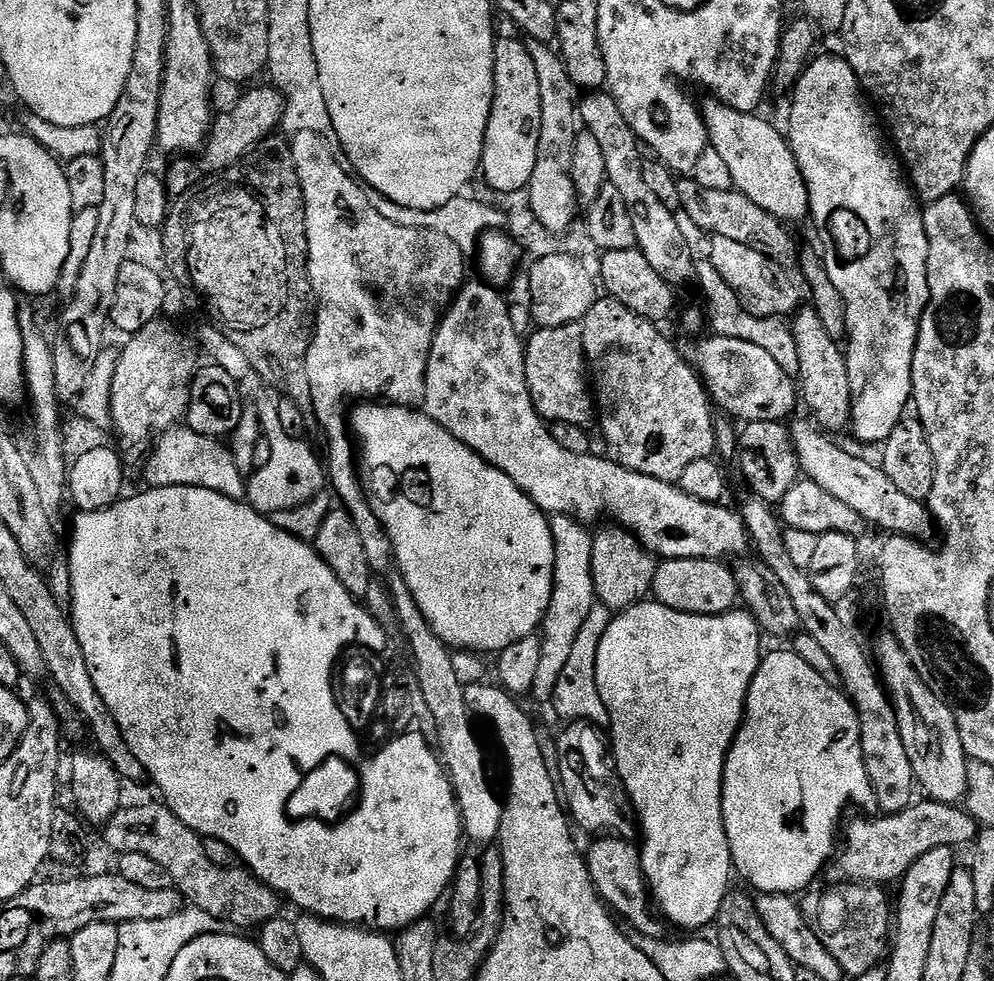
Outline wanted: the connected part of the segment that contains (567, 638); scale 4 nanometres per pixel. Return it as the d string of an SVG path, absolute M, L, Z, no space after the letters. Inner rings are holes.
M553 515L552 537L554 538L554 590L550 594L550 606L544 615L542 625L542 659L538 662L538 674L534 678L531 699L551 701L554 686L558 686L558 674L570 659L578 630L586 622L590 610L597 604L592 573L592 537L593 533L581 524L575 516Z

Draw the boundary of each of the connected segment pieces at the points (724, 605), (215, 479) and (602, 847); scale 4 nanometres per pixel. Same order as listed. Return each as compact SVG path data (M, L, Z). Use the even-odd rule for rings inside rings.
M702 558L660 560L656 566L651 595L655 603L665 604L679 612L699 616L723 616L738 604L736 573L727 563Z
M175 426L156 436L143 468L148 479L147 487L150 488L198 486L202 490L226 494L226 498L235 500L244 500L246 496L246 476L238 470L231 447L217 437L203 436L187 426Z
M604 834L593 840L596 841L586 848L586 859L592 884L601 900L618 916L620 914L631 929L642 934L663 937L666 924L654 911L652 893L648 891L648 880L644 876L644 867L640 861L641 849L637 845L635 848L631 839L622 836Z

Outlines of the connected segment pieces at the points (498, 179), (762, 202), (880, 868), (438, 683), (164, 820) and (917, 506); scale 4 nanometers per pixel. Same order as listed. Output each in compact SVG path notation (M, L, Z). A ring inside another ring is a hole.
M501 35L494 46L494 98L480 159L482 180L503 194L527 189L534 174L534 162L538 162L538 134L542 134L542 89L538 86L538 70L534 67L534 58L530 58L527 43L520 40Z
M715 98L702 104L702 119L708 131L708 143L725 160L730 169L732 187L746 194L750 202L762 206L766 214L791 222L809 215L808 187L800 173L798 162L788 145L785 133L780 132L760 114L739 112Z
M920 799L893 816L880 814L875 818L869 818L860 814L857 815L857 820L849 819L842 828L844 845L841 848L839 845L838 851L828 861L827 883L829 885L869 883L888 886L891 880L893 882L903 880L910 866L914 866L914 862L918 862L918 858L922 858L922 854L930 850L939 848L960 850L963 844L967 846L975 844L978 825L967 810L955 804Z
M399 574L389 577L388 584L392 593L392 601L398 614L400 629L407 639L410 649L410 664L416 667L414 679L422 686L422 698L426 698L426 706L430 706L430 714L434 714L436 727L435 743L438 745L438 755L452 781L452 789L460 807L460 821L464 823L467 839L476 844L488 844L500 835L504 804L492 793L488 785L488 772L484 769L484 752L480 749L480 740L472 729L473 717L468 710L464 697L464 685L458 682L454 674L451 658L453 653L448 645L434 634L434 630L426 622L422 610L418 610L418 602L414 602L414 594L410 594L410 586Z
M163 802L140 804L137 808L121 807L103 825L102 832L105 842L116 854L137 852L146 854L146 858L154 858L154 862L158 862L158 866L163 866L166 874L170 874L176 891L182 893L191 907L206 910L206 914L218 918L225 926L232 927L233 924L236 930L256 930L267 920L275 920L281 915L282 898L274 889L263 884L243 866L214 866L214 862L206 858L203 839Z
M793 419L790 424L792 444L796 449L799 471L807 479L814 481L826 494L834 494L834 498L839 498L841 502L846 502L848 506L858 510L861 517L867 520L871 525L877 524L880 528L885 528L885 533L895 534L897 536L908 536L912 540L921 542L931 541L932 528L934 532L934 517L925 501L909 498L907 494L902 494L894 482L885 474L883 467L879 463L871 464L868 460L863 460L860 456L855 456L852 452L847 452L844 448L839 448L835 444L831 435L825 434L811 419L805 420Z

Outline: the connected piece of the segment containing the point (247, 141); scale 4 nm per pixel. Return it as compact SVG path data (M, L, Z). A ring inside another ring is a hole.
M274 86L267 87L249 87L233 113L222 113L213 119L212 130L208 133L208 139L202 149L202 157L204 156L212 174L219 174L225 168L233 168L244 157L253 155L264 141L281 127L284 95Z

